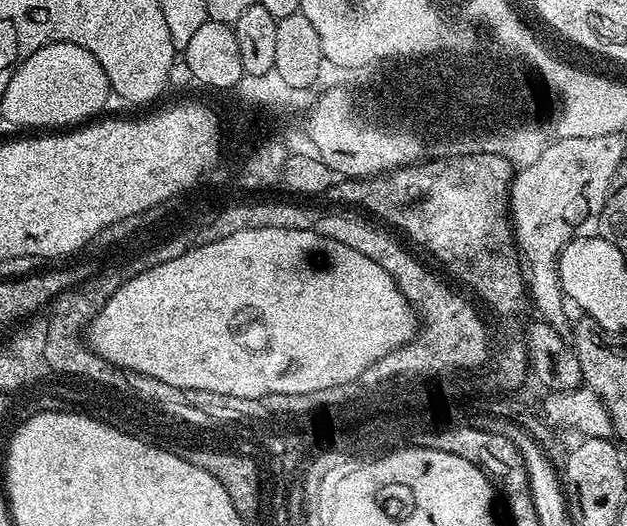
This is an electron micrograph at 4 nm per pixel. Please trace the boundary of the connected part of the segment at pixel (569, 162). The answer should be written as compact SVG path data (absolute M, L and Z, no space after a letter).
M587 137L585 141L562 141L562 145L554 145L554 149L546 149L546 153L542 153L542 161L538 161L538 165L530 165L530 169L526 169L526 173L522 173L518 181L510 178L508 216L512 226L512 241L516 249L530 249L530 253L534 253L534 249L542 249L542 245L558 245L558 241L567 245L570 240L566 238L566 233L577 234L581 230L581 225L589 219L592 212L592 206L586 202L586 185L590 185L590 181L602 181L602 169L598 169L598 161L602 161L602 153L606 153L606 145L610 145L607 137Z

